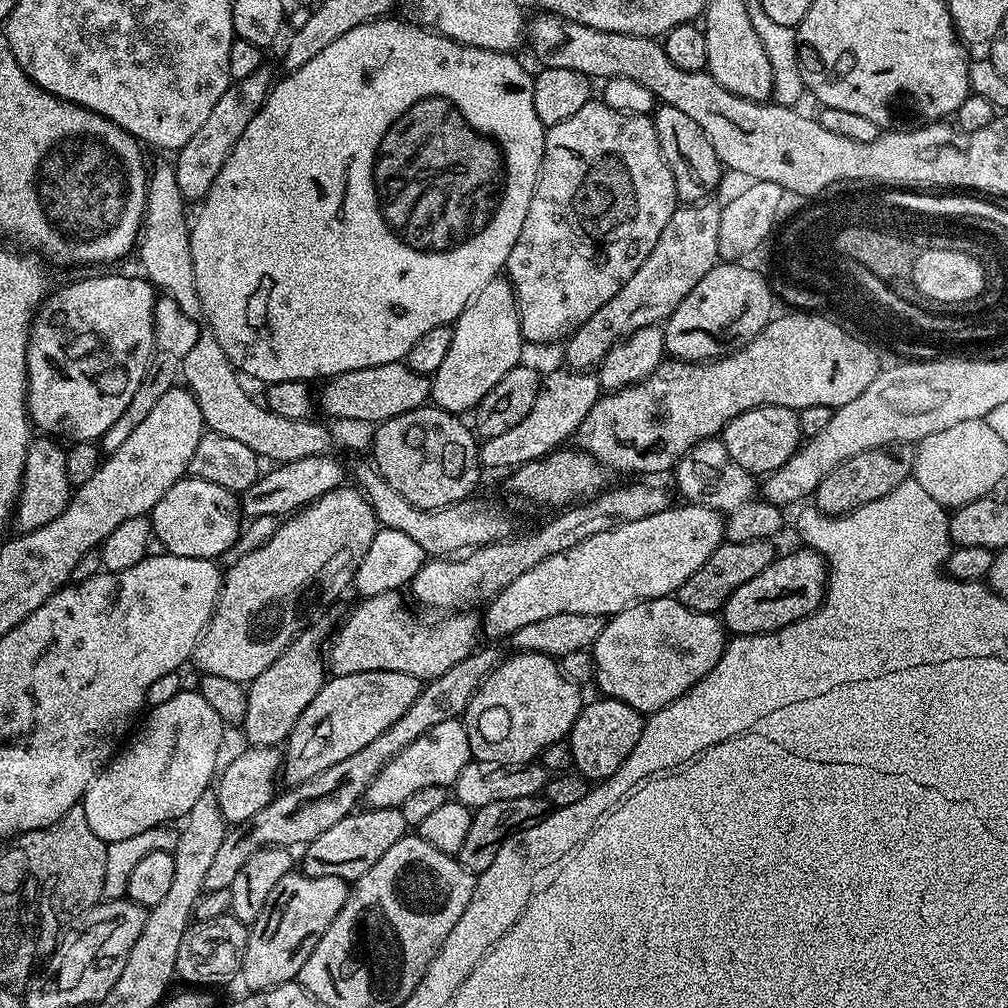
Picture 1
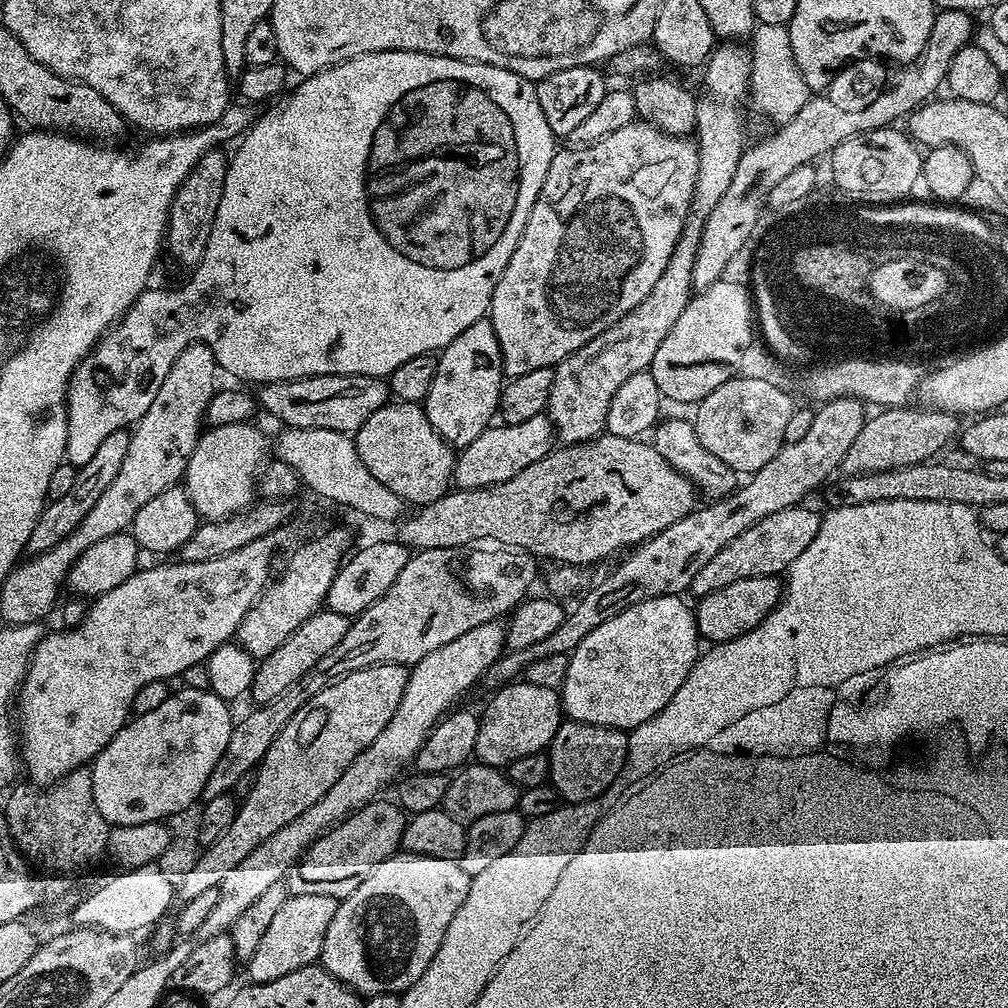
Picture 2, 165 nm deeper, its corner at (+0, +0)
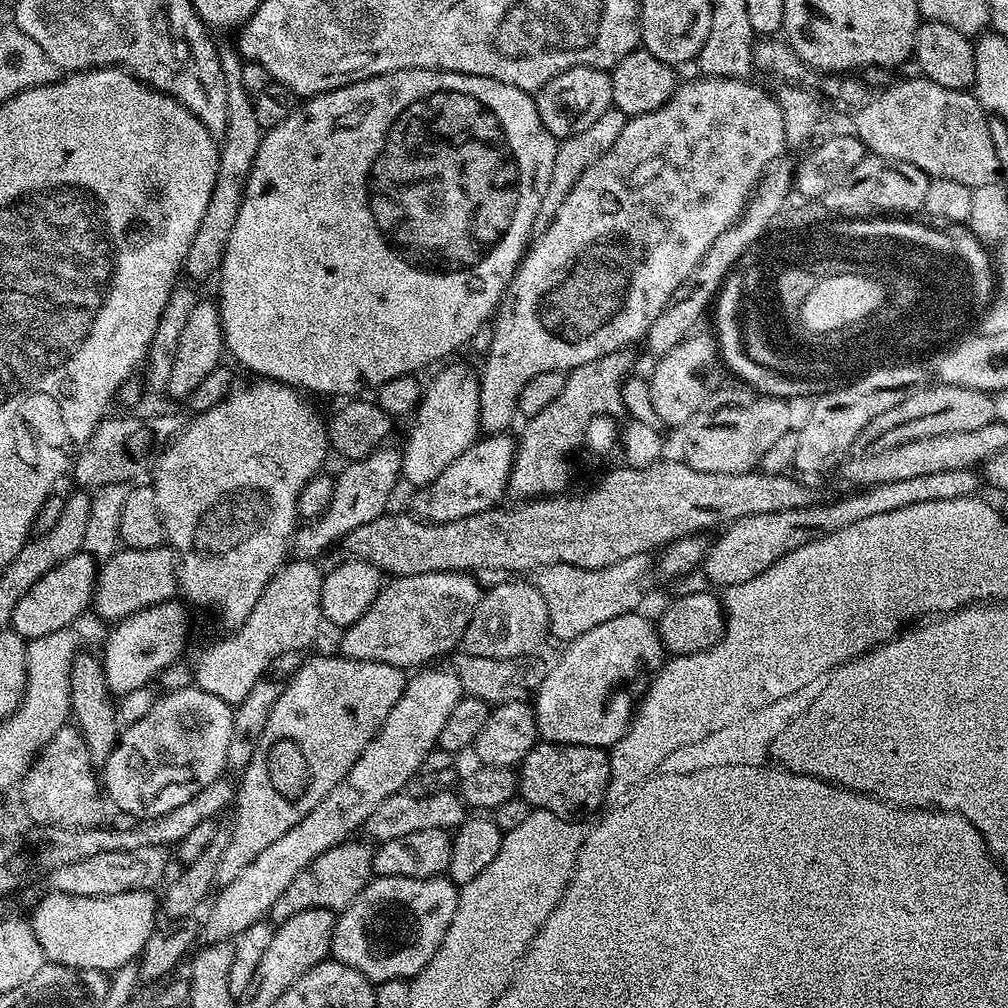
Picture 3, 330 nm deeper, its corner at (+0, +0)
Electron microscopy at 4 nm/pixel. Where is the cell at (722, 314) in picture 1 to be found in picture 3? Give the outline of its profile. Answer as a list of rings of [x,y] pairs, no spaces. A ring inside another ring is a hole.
[[[711,335],[708,336],[687,336],[685,340],[678,342],[678,346],[674,346],[674,350],[655,361],[656,369],[650,375],[650,398],[654,402],[657,421],[683,426],[708,401],[708,383],[711,382],[716,367],[720,368],[722,364],[717,341]]]

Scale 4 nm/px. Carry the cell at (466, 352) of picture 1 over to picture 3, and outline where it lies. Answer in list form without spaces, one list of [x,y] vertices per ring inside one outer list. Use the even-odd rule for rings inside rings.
[[[445,363],[440,373],[433,378],[432,381],[427,381],[424,389],[424,399],[420,401],[420,405],[416,407],[414,415],[411,417],[412,433],[408,436],[408,441],[402,444],[402,459],[400,461],[400,471],[403,479],[409,480],[412,486],[423,486],[434,482],[434,478],[438,478],[438,474],[442,474],[442,470],[446,470],[446,466],[450,466],[450,462],[454,462],[454,458],[459,458],[461,454],[466,454],[466,450],[470,450],[472,443],[481,435],[482,429],[480,427],[480,377],[477,369],[472,369],[468,364],[448,364]]]

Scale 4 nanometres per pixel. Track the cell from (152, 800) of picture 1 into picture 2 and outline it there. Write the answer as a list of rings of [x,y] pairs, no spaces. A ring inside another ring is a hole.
[[[181,687],[179,691],[173,691],[169,694],[166,702],[162,702],[162,706],[150,710],[150,714],[133,715],[124,725],[124,728],[118,730],[118,734],[114,734],[114,738],[110,738],[110,742],[96,755],[95,760],[91,761],[94,806],[98,806],[98,814],[102,814],[102,818],[106,818],[109,826],[138,826],[142,822],[154,822],[155,820],[164,822],[176,811],[186,810],[187,807],[195,805],[203,797],[206,782],[210,778],[214,766],[218,766],[218,758],[222,758],[222,750],[226,750],[226,742],[230,742],[234,715],[232,716],[231,710],[228,709],[231,708],[229,701],[224,700],[221,696],[214,695],[208,688],[194,690],[193,688]]]

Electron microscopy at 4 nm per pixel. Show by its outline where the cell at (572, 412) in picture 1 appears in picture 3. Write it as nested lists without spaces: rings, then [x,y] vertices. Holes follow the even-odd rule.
[[[484,434],[475,440],[459,458],[454,458],[434,482],[417,487],[412,496],[411,511],[429,524],[441,524],[470,514],[485,512],[497,507],[508,492],[508,479],[518,447],[515,439],[508,434]]]

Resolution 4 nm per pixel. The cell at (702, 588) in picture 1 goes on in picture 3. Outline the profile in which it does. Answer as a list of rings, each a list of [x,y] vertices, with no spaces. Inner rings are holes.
[[[963,468],[962,470],[941,470],[935,474],[921,474],[915,478],[905,478],[899,482],[882,482],[854,490],[850,496],[844,496],[833,504],[820,504],[813,502],[808,508],[798,510],[778,510],[774,514],[754,514],[746,518],[731,521],[723,529],[724,532],[704,553],[702,561],[702,575],[709,585],[720,584],[721,589],[729,588],[742,582],[750,582],[762,570],[774,566],[778,558],[798,550],[798,546],[806,546],[818,538],[826,538],[838,530],[846,530],[846,526],[854,526],[854,522],[862,522],[862,518],[870,518],[874,514],[890,514],[890,510],[902,510],[902,506],[918,506],[918,502],[950,502],[950,498],[966,498],[977,495],[981,490],[982,476],[976,468]]]

